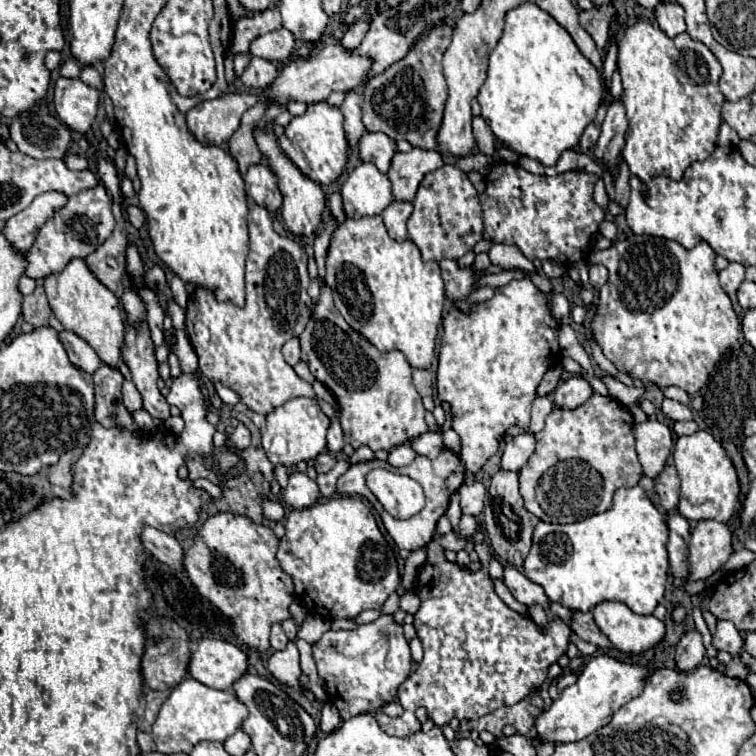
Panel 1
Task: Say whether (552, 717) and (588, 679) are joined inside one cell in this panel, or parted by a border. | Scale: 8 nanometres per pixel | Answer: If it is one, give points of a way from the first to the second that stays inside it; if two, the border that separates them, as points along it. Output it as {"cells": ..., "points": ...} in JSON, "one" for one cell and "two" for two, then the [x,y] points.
{"cells":"one","points":[[587,690]]}

